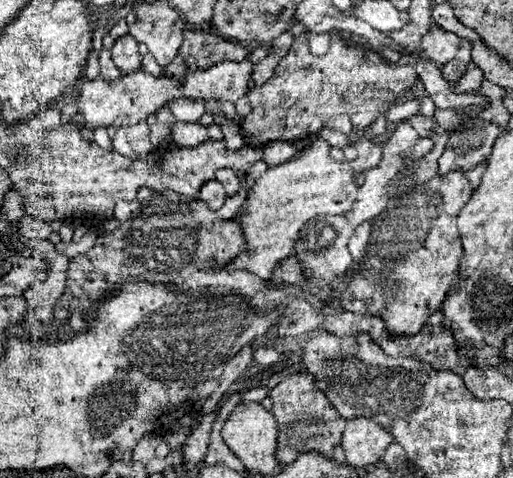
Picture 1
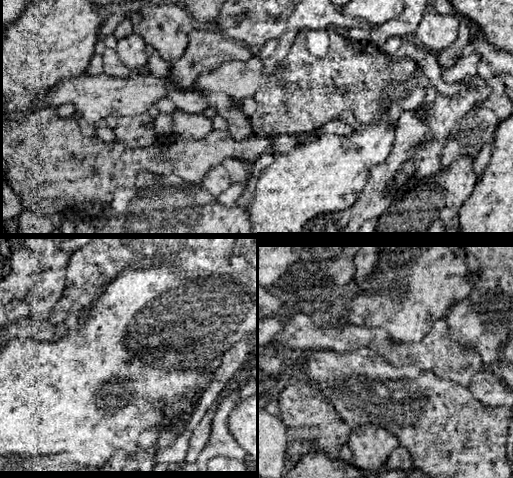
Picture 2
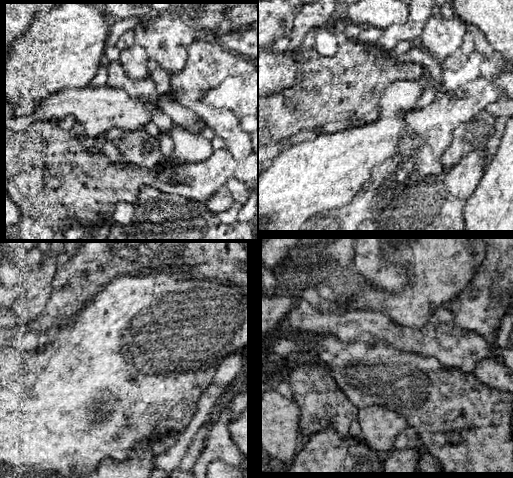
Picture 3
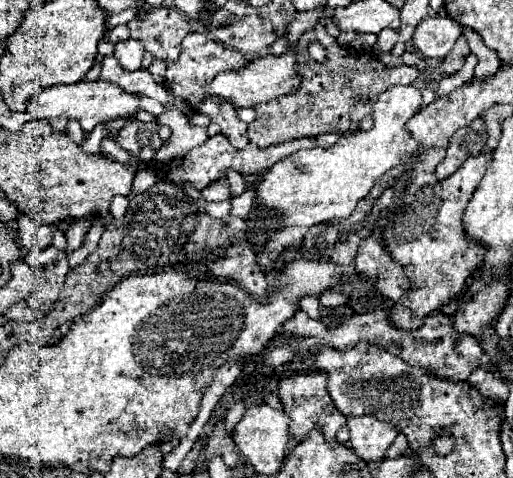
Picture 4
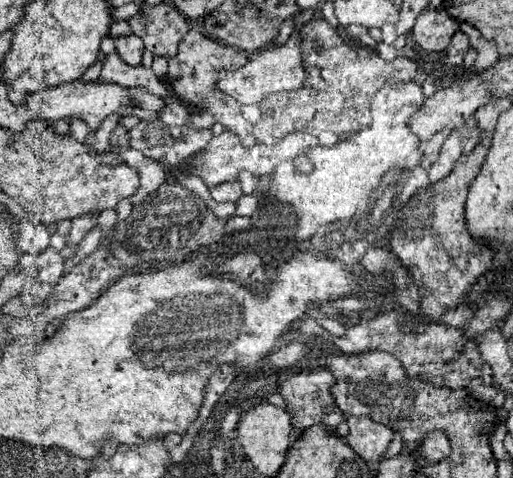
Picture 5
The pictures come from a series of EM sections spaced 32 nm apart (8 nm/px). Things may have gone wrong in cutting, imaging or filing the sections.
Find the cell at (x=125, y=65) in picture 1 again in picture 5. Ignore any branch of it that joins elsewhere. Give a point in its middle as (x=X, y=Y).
(x=131, y=48)

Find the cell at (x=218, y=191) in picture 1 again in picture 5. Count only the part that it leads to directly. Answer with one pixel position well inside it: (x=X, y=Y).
(x=222, y=193)

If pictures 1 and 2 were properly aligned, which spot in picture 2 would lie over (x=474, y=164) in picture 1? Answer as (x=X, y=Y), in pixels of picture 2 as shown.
(x=477, y=155)

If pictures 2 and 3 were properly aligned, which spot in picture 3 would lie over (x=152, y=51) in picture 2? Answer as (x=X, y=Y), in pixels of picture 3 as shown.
(x=155, y=65)

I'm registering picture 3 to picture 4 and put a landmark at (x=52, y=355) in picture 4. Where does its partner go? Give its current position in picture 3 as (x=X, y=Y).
(x=36, y=359)

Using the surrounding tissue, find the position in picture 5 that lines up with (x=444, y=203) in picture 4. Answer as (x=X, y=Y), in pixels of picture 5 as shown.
(x=441, y=206)

